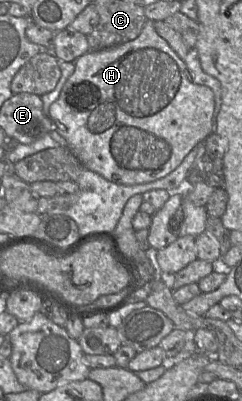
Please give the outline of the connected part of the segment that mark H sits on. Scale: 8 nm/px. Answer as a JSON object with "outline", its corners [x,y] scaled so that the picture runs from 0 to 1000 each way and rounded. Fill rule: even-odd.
{"outline":[[[607,47],[562,97],[467,120],[360,130],[306,160],[306,182],[269,207],[240,247],[202,269],[215,322],[273,347],[277,369],[318,392],[343,416],[413,434],[442,449],[508,461],[570,461],[657,449],[719,426],[802,367],[839,357],[868,334],[884,332],[888,249],[880,227],[855,214],[798,202],[760,152],[736,142],[686,100],[649,85],[636,52]]]}

